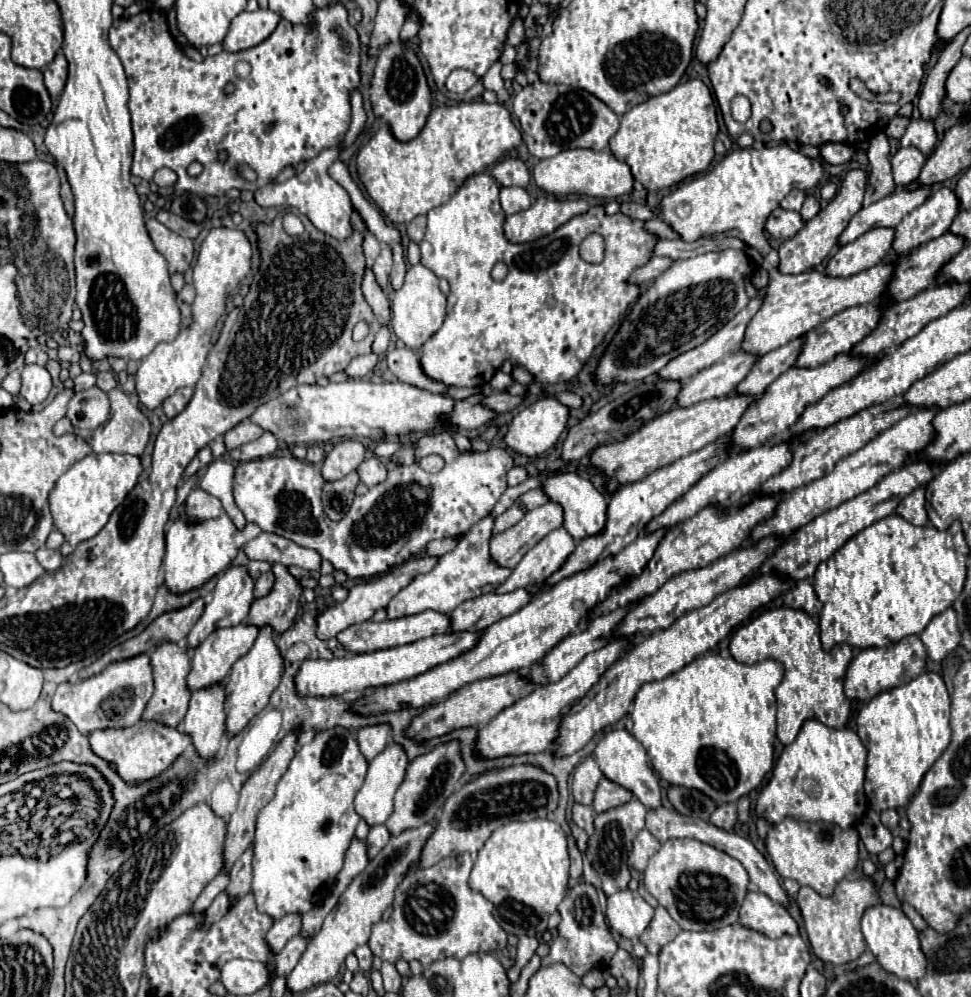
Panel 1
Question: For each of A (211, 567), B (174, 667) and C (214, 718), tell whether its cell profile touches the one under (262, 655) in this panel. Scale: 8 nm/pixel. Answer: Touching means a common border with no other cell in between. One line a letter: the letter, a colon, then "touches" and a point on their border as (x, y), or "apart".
A: apart
B: apart
C: touches (223, 711)

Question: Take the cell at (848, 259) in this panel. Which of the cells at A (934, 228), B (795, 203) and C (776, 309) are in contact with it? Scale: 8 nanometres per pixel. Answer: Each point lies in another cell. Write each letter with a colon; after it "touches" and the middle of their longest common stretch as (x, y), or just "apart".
A: touches (892, 240)
B: apart
C: touches (857, 272)

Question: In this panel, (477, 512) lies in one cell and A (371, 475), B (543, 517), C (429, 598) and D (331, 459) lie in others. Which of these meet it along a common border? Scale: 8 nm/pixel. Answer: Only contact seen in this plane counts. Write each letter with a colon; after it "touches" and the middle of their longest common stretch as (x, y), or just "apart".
A: touches (381, 480)
B: apart
C: touches (474, 524)
D: touches (321, 474)

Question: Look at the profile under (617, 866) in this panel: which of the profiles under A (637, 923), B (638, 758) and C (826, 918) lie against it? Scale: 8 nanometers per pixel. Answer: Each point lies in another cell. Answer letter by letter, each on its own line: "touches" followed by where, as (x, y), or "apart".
A: touches (618, 891)
B: touches (641, 802)
C: apart

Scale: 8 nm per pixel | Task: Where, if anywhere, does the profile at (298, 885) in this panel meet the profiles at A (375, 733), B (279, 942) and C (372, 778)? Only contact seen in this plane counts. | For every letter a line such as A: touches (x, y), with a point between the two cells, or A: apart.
A: touches (360, 749)
B: touches (288, 914)
C: touches (358, 791)

